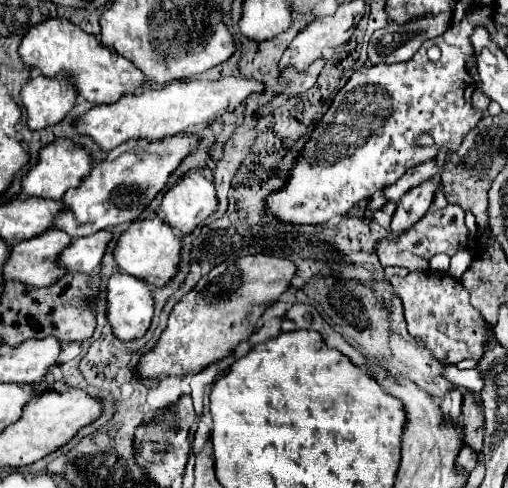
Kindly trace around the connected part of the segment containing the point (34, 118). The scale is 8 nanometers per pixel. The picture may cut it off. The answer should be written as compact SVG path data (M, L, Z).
M64 74L56 78L34 76L22 86L22 104L26 108L26 124L30 130L40 130L60 122L74 106L74 86Z

